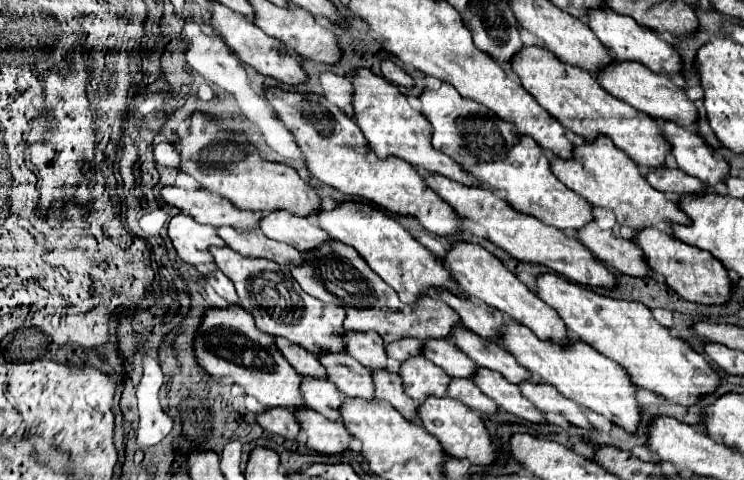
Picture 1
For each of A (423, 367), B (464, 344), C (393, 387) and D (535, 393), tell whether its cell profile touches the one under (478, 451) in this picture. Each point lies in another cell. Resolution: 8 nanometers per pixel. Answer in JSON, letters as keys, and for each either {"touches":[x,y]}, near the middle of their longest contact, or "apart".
{"A":{"touches":[432,395]},"B":"apart","C":{"touches":[417,411]},"D":"apart"}

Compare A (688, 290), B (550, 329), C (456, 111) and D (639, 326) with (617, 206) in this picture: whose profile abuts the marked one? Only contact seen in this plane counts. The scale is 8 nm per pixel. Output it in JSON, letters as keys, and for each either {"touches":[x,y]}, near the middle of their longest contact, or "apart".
{"A":{"touches":[653,227]},"B":"apart","C":{"touches":[566,184]},"D":"apart"}

